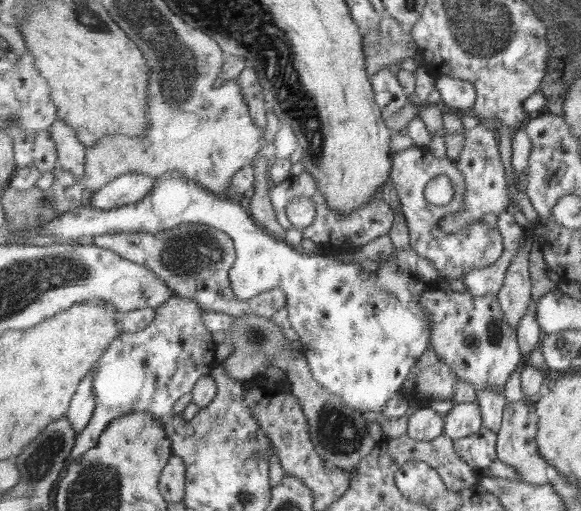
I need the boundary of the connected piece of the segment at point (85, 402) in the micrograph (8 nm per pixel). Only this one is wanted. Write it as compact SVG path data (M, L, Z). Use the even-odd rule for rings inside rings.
M95 368L84 377L80 383L75 397L71 400L71 407L67 412L67 417L71 420L76 430L76 438L86 430L88 423L93 417L97 402L93 391Z

